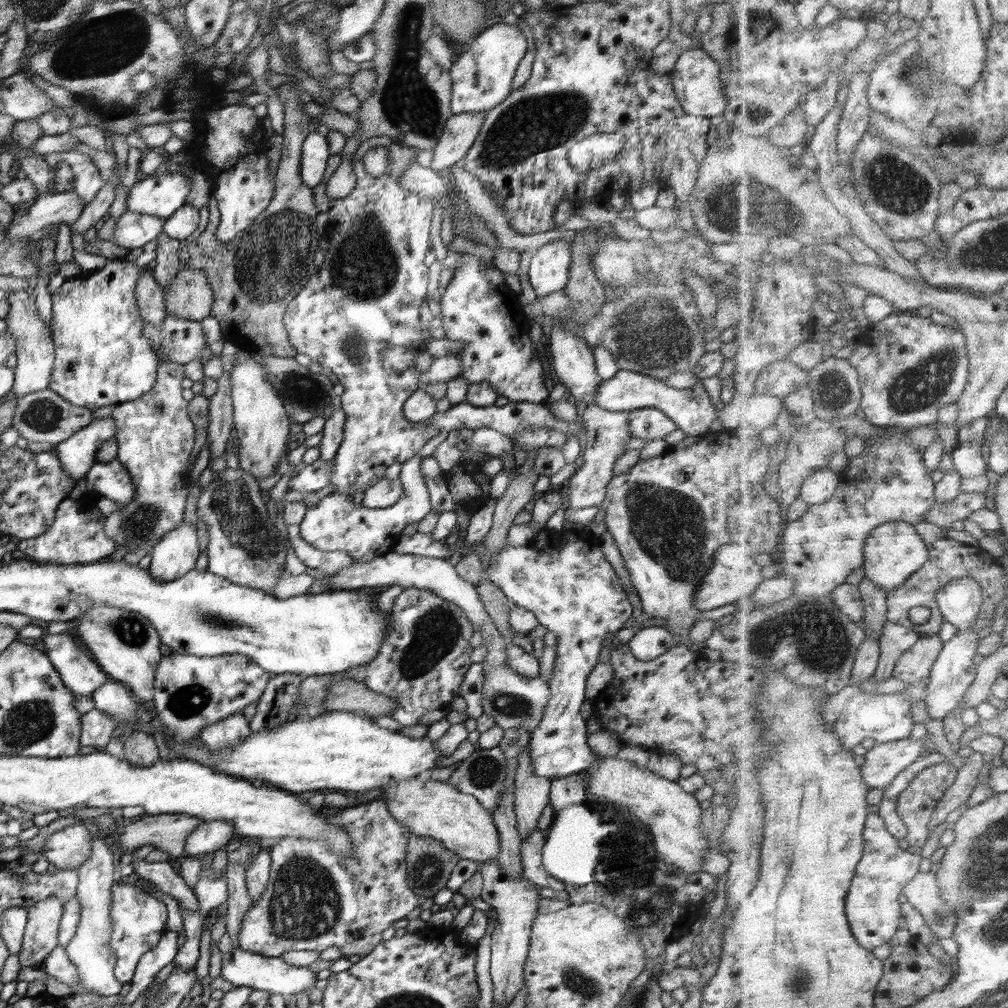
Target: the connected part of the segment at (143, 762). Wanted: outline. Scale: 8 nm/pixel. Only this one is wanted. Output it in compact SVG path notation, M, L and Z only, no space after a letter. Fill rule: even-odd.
M133 730L124 739L126 761L136 767L151 767L160 760L158 746L152 734Z

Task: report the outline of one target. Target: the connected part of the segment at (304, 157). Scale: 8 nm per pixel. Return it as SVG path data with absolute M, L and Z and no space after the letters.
M318 131L309 132L301 150L300 176L304 184L313 188L322 182L328 158L327 136Z

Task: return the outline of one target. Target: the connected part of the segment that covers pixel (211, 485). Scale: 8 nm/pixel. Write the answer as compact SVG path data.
M227 468L220 471L218 479L202 482L203 490L197 503L197 515L200 521L204 521L208 527L208 566L207 569L214 574L225 578L246 588L260 590L266 594L272 594L281 579L281 568L286 571L286 550L284 538L276 527L276 519L271 519L266 510L266 505L260 495L260 487L257 480L245 470Z

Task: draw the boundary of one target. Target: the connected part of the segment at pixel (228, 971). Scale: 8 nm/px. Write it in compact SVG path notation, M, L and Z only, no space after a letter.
M240 947L222 956L221 977L234 984L235 987L247 986L253 990L265 990L270 994L281 994L285 997L296 997L303 990L311 990L317 981L317 973L310 967L299 967L288 964L282 957L270 958L254 954Z

